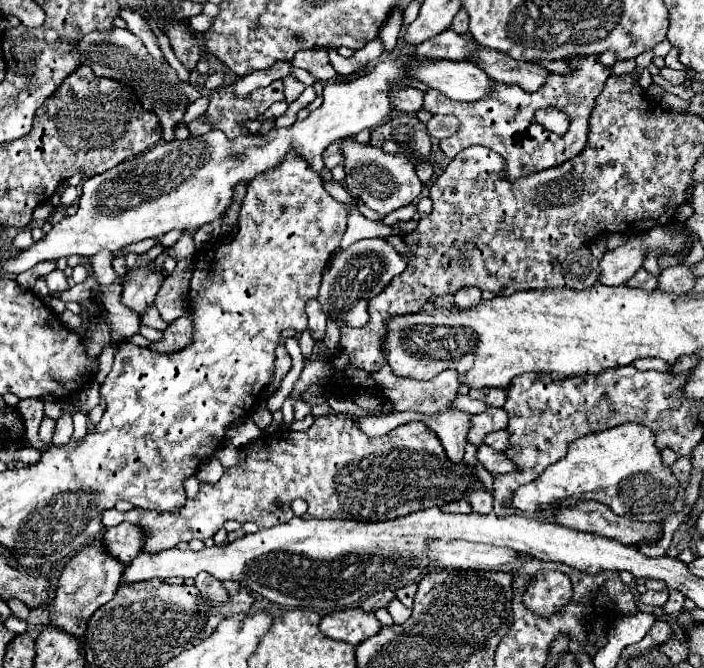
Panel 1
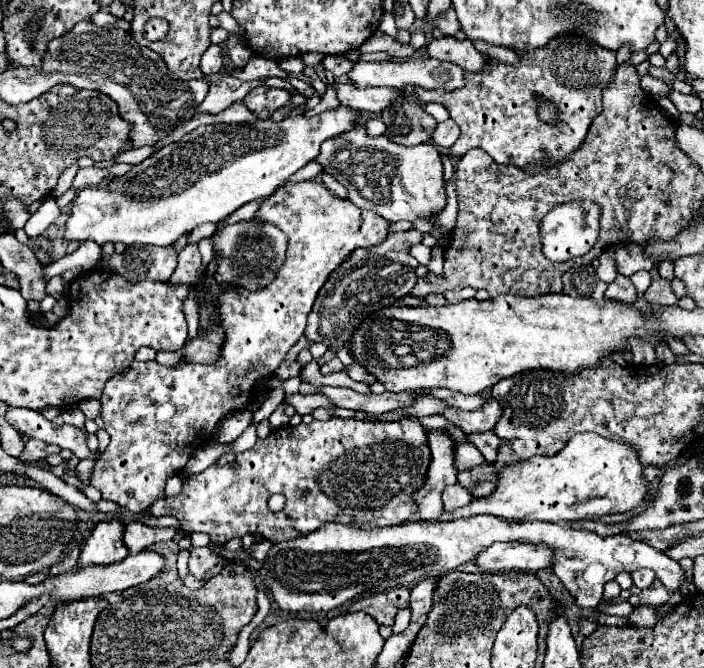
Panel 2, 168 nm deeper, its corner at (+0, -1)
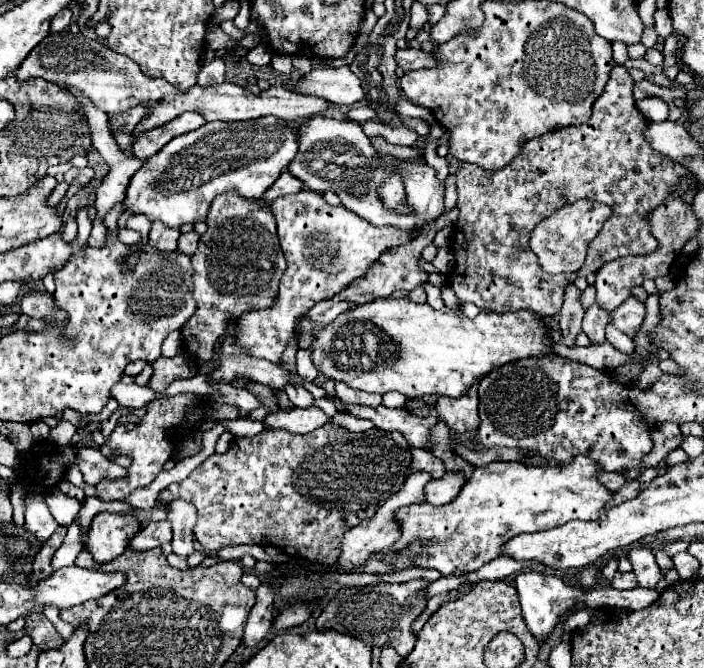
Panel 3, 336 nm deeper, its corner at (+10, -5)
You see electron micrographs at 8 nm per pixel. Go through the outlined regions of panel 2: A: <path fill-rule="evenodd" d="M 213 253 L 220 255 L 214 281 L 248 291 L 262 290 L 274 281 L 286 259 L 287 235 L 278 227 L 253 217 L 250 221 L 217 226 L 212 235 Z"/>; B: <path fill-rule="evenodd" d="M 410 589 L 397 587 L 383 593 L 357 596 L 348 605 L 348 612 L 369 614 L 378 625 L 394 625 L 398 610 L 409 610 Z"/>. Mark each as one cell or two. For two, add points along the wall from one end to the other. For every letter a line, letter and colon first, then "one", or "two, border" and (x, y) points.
A: one
B: one

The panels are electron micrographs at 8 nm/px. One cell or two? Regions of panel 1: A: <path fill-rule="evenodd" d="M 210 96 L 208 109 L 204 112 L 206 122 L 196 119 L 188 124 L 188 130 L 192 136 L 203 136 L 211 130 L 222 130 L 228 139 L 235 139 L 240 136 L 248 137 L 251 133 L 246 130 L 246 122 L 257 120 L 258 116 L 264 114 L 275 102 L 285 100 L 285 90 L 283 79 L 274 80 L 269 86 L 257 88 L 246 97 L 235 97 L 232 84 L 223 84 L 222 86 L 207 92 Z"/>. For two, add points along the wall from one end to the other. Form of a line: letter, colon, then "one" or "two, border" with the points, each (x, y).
A: one

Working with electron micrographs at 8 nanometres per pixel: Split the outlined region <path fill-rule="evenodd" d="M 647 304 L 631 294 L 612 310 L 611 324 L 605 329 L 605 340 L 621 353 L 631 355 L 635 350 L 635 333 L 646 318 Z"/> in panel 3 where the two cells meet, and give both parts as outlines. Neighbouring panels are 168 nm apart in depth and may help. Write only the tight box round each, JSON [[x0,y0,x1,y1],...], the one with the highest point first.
[[611,294,647,337],[605,324,635,355]]

